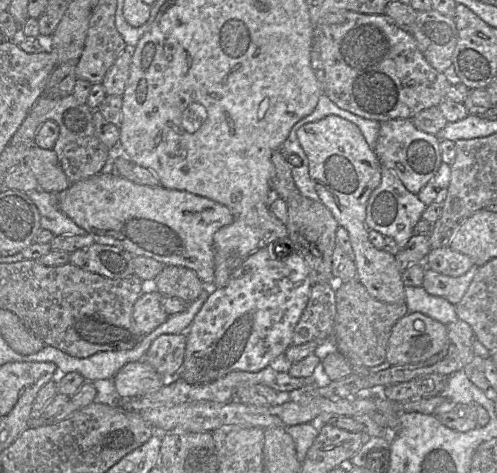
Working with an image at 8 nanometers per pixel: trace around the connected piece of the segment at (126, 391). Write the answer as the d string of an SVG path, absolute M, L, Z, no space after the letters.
M146 360L124 365L112 378L120 398L135 397L154 391L169 379L160 375Z

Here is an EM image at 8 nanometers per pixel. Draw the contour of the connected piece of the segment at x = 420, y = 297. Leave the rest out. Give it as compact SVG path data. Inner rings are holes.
M406 286L405 295L409 313L419 312L425 314L444 325L459 320L456 313L456 305L445 298L429 294L423 286Z

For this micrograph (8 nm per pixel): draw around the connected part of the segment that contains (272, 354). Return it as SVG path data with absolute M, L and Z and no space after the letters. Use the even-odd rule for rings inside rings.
M273 243L268 245L262 244L257 250L252 252L232 273L225 286L220 288L209 288L205 303L196 314L193 322L185 333L186 349L184 360L176 377L181 377L191 385L199 385L215 381L233 371L259 372L267 367L277 356L284 354L284 352L292 345L295 327L309 301L311 293L311 272L304 258L298 255L297 252L294 254L293 258L289 258L290 252L287 252L289 250L287 246L281 244L273 248L273 245Z

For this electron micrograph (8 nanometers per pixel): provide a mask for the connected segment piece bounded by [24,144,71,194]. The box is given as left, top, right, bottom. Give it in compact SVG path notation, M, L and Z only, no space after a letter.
M32 144L24 158L24 164L31 169L39 189L43 191L57 194L71 184L53 149L43 149Z

